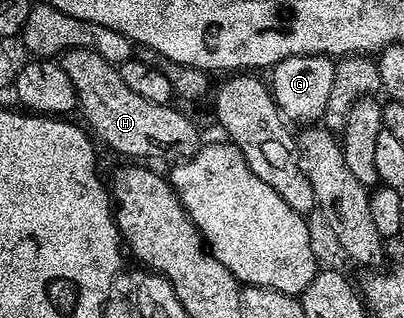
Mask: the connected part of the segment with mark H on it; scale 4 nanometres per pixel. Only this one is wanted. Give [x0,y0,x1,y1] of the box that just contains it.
[57,49,201,163]

